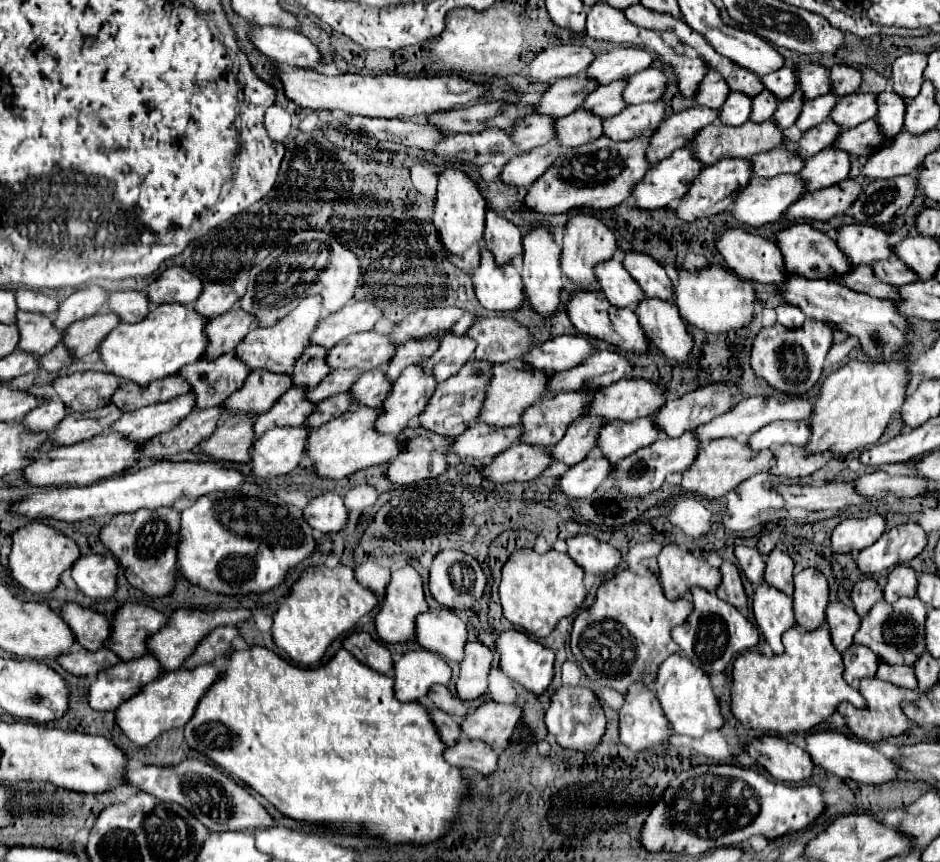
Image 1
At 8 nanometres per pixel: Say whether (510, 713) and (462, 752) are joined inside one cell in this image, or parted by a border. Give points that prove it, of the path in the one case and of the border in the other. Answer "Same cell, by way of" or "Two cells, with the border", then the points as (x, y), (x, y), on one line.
Two cells, with the border (461, 735), (472, 740), (481, 740), (499, 753)

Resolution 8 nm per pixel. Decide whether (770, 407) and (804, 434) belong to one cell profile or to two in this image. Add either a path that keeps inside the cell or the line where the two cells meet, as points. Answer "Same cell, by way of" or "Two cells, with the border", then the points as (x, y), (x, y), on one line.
Two cells, with the border (747, 441), (752, 434), (755, 434), (761, 427), (767, 426), (770, 422), (778, 420), (804, 421), (809, 419)

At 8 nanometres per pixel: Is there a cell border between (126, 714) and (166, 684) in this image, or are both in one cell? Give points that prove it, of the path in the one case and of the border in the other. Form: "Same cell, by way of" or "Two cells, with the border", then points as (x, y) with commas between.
Same cell, by way of (141, 710)

